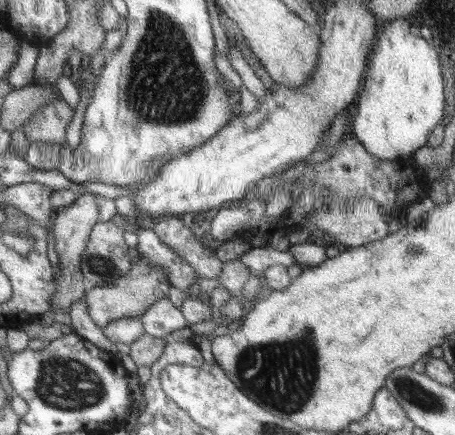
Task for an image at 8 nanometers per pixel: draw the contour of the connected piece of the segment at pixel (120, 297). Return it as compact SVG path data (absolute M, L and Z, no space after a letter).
M139 255L135 261L131 261L131 269L121 279L117 279L113 285L89 289L89 293L85 293L83 299L87 303L87 315L101 329L105 325L111 325L117 319L145 315L145 311L153 303L157 303L163 297L169 297L169 289L171 289L171 283L165 269L159 263L153 265L149 259Z

